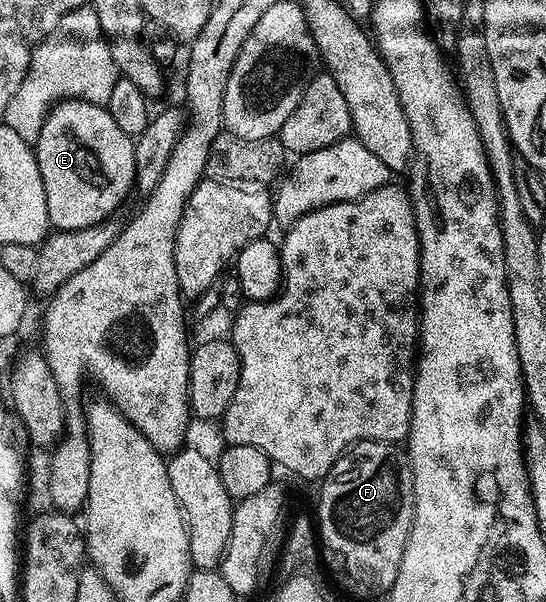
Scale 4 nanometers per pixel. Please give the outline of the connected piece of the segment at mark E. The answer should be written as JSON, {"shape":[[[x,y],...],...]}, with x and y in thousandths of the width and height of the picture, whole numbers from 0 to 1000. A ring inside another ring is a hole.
{"shape":[[[114,168],[97,176],[62,239],[90,372],[104,385],[159,384],[203,365],[249,309],[247,254],[244,233],[216,214],[196,176],[152,168]]]}

